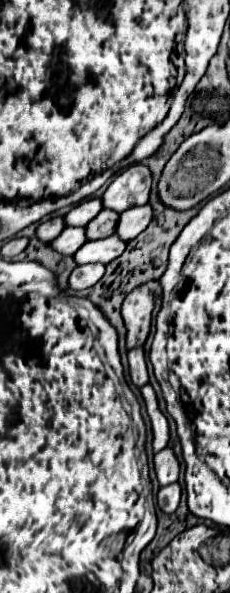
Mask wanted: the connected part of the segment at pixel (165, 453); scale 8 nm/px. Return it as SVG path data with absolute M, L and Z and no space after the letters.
M163 449L153 457L153 467L159 479L159 485L171 485L179 479L179 461L171 449Z

